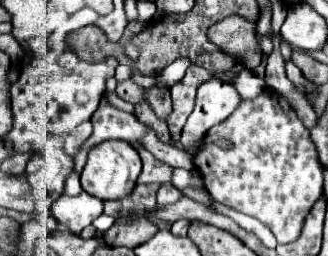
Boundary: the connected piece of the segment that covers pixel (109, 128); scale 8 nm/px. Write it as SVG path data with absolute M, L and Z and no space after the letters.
M102 99L102 105L92 115L94 133L86 141L88 147L94 147L96 143L102 143L106 139L126 139L140 143L146 125L142 125L132 113L124 113L114 109L112 105L106 105L106 99Z

